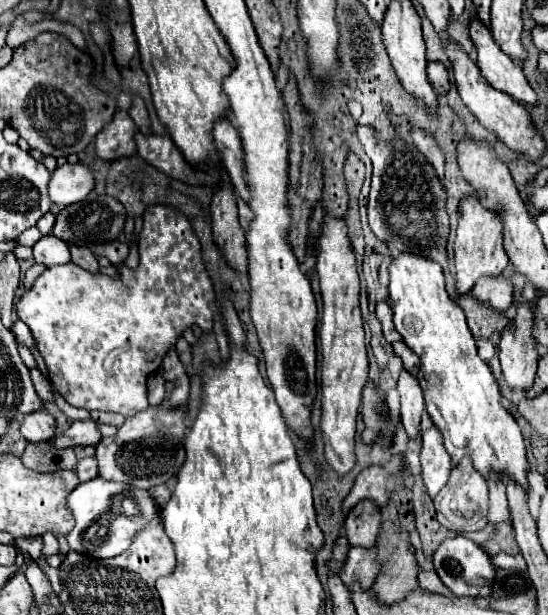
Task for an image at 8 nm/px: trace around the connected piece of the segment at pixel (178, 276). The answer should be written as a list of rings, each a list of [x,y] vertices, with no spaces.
[[[164,205],[148,207],[144,211],[144,229],[138,251],[140,265],[128,269],[122,264],[116,267],[116,277],[101,272],[88,273],[74,263],[48,267],[16,303],[18,317],[32,329],[54,391],[74,407],[114,411],[124,417],[144,411],[148,407],[146,379],[150,373],[158,371],[164,353],[176,343],[184,327],[196,323],[204,331],[212,329],[212,311],[208,303],[214,299],[214,287],[200,257],[200,241],[186,215]]]

